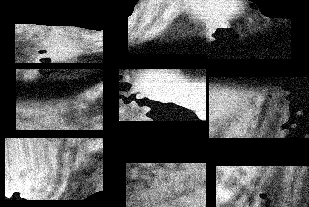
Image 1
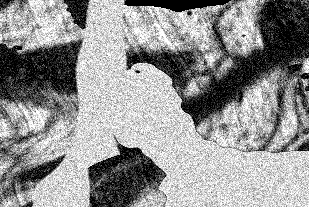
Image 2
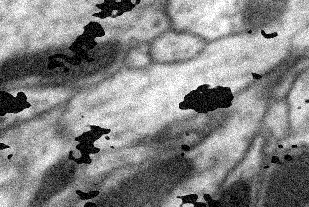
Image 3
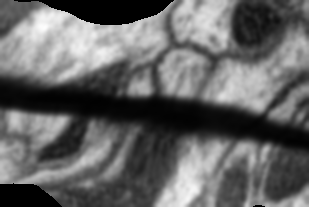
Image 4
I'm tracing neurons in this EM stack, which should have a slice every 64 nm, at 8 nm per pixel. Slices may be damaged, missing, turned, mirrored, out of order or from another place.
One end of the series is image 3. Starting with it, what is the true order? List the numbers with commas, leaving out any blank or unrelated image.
3, 4, 2, 1

